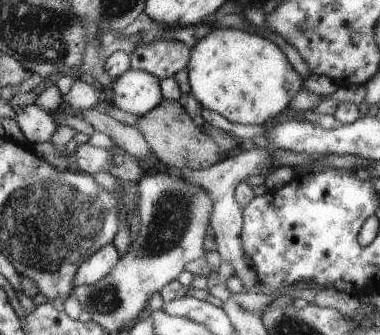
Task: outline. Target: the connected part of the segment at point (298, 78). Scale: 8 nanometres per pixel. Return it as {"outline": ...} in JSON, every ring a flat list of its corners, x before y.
{"outline":[[214,28,212,31,208,32,204,37,199,39,199,42,195,46,191,47,191,58,188,62,188,65,185,67,187,71,187,76,189,79,189,84,191,87,191,93,194,94,194,97,200,102,203,109,209,109,215,111,225,117,228,121,239,123,239,124,248,124,248,125,259,125,262,126,268,120,276,118,277,115,285,108,291,105,292,99,294,96,303,89,304,78,292,68,286,54,280,50,278,45,274,44,272,41,259,37,253,33,247,31,242,31,235,28,225,28,217,29]]}

